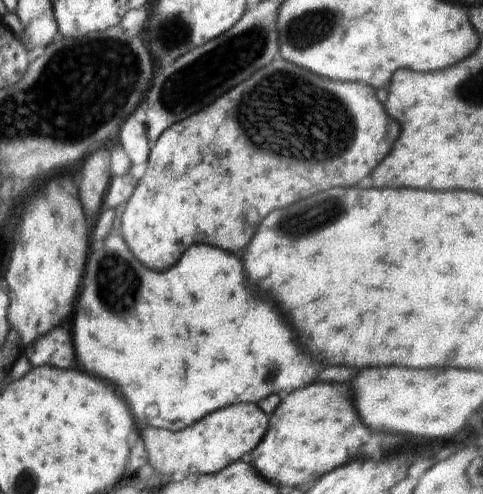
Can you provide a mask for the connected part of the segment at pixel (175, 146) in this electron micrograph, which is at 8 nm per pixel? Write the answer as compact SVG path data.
M280 56L275 57L266 68L258 70L254 76L226 92L222 98L218 98L203 110L192 114L189 118L172 124L151 147L147 170L138 180L136 189L127 201L124 214L122 214L122 224L120 233L130 252L146 266L152 270L168 270L170 266L176 264L180 254L190 246L190 244L200 244L206 242L210 246L220 246L230 252L238 252L247 248L250 240L253 240L256 228L260 222L276 208L286 208L302 198L308 198L312 194L324 192L332 186L356 186L360 184L370 172L380 165L380 162L388 156L400 136L400 123L385 112L385 107L376 98L376 89L365 83L357 81L338 81L312 74L296 64L286 62Z

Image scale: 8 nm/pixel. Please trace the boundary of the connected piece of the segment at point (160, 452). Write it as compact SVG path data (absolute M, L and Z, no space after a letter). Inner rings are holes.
M236 404L208 414L192 427L182 431L168 431L157 427L146 427L138 435L144 442L149 463L162 475L201 473L215 474L231 463L241 460L244 454L253 452L264 439L270 425L269 417L257 404Z

